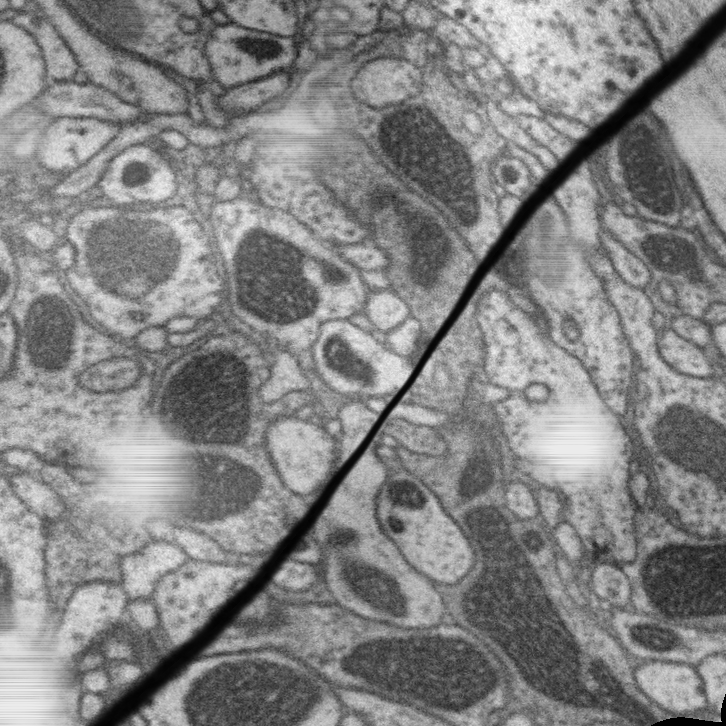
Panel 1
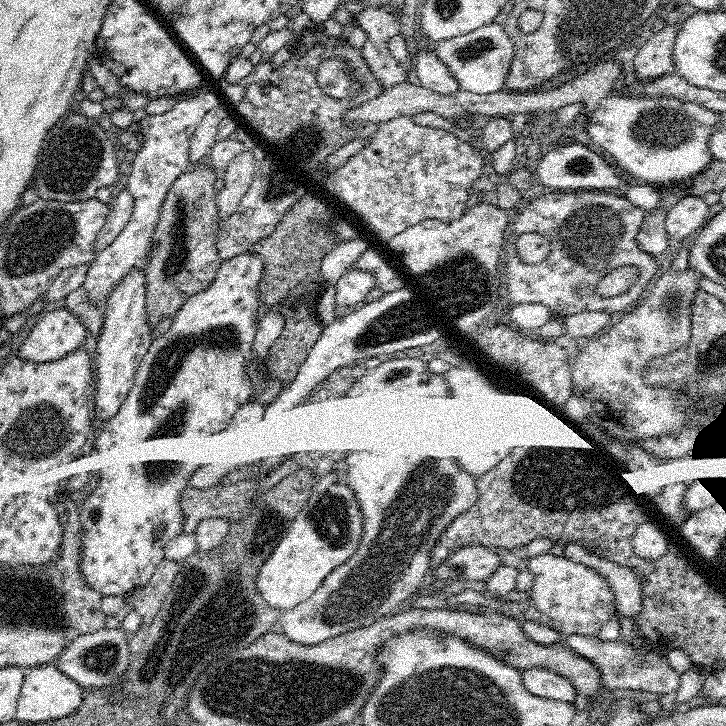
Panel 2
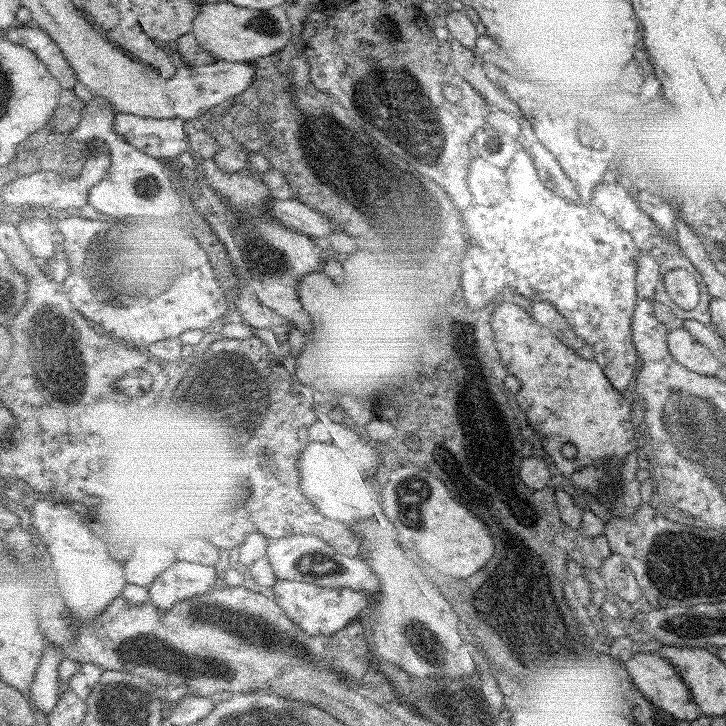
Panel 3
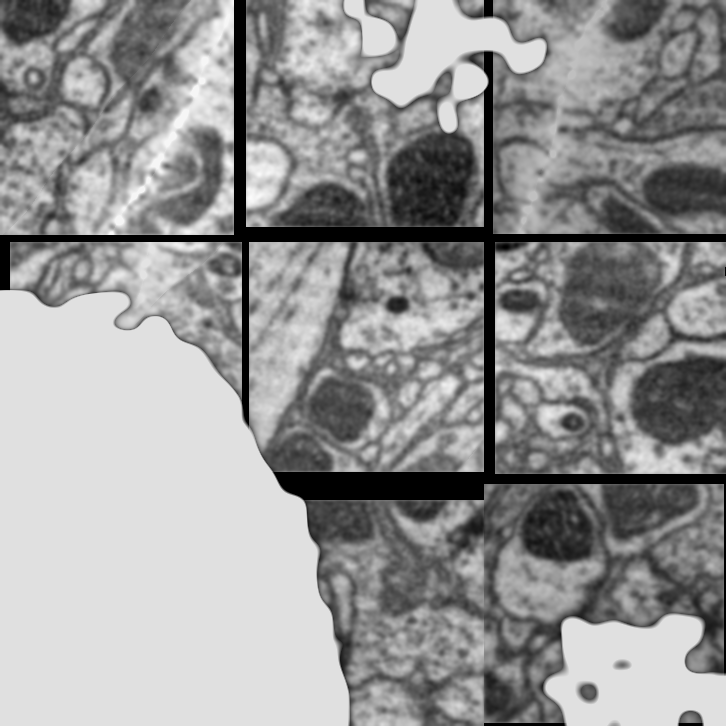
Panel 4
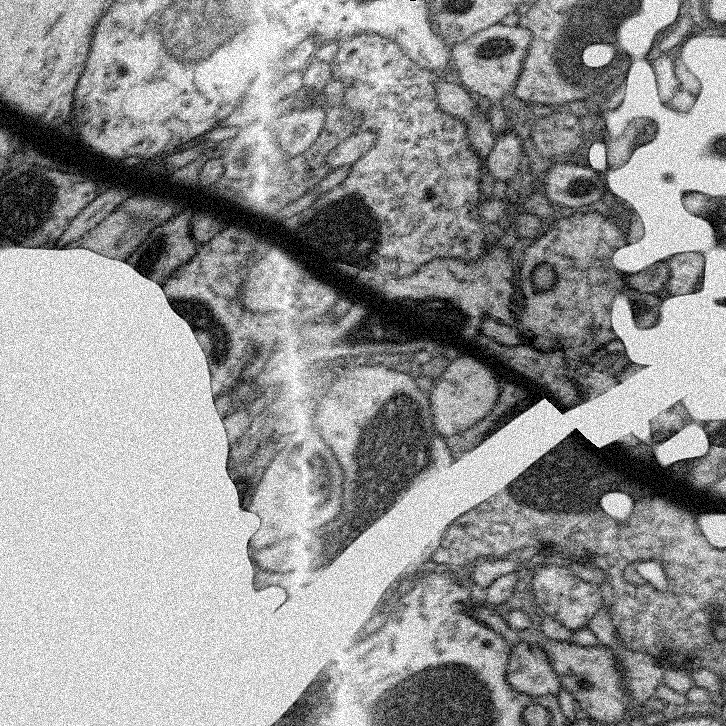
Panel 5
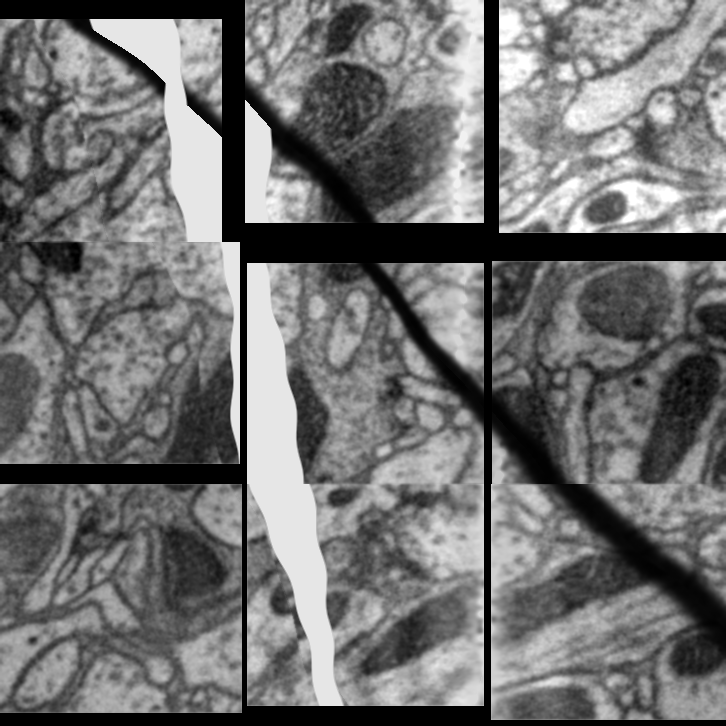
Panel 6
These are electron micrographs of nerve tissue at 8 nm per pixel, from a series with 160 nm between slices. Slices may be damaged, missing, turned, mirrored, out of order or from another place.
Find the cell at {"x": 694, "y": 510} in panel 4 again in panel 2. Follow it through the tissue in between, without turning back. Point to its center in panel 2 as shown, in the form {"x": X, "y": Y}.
{"x": 403, "y": 467}

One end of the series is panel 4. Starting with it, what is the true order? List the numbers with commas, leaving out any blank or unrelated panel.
4, 5, 2, 1, 3, 6

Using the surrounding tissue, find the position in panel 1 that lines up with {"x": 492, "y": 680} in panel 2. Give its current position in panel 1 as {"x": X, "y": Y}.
{"x": 225, "y": 661}

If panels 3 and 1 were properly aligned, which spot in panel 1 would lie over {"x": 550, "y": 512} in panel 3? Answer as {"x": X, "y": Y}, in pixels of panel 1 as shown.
{"x": 550, "y": 522}

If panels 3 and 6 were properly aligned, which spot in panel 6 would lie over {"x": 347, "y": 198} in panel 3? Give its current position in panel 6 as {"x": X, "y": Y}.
{"x": 379, "y": 209}

